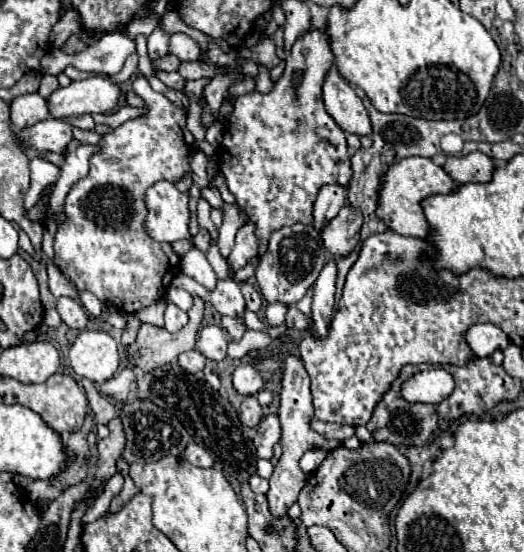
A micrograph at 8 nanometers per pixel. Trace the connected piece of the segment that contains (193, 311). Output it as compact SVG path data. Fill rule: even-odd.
M195 297L193 307L189 309L189 323L177 331L177 333L167 333L161 327L143 323L139 327L135 343L131 343L125 349L125 355L129 359L129 365L143 369L145 373L163 367L183 351L189 351L195 347L195 337L197 329L203 319L203 299Z

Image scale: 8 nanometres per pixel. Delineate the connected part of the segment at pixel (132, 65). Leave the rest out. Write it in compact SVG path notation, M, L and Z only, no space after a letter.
M131 53L131 55L127 57L125 67L121 69L121 73L115 75L115 81L117 81L117 79L129 79L129 77L133 77L133 75L135 75L135 69L137 69L137 61L139 61L139 55L137 55L137 53Z

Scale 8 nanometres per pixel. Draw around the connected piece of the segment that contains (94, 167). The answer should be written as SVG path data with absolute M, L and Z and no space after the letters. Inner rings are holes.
M141 73L133 79L133 91L145 101L149 113L101 137L99 153L91 155L89 175L79 179L65 197L65 221L57 227L53 243L55 265L79 291L91 291L127 313L137 313L161 299L177 275L179 255L169 243L157 243L145 231L145 191L161 179L181 181L191 171L189 159L195 153L193 135L183 131L183 109L153 91Z

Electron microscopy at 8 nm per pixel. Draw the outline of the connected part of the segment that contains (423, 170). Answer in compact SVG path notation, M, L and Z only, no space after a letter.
M409 157L403 159L395 165L391 165L381 179L381 189L379 189L379 203L375 215L395 233L405 235L405 237L423 237L429 233L423 209L421 209L421 199L435 195L435 193L451 193L455 189L455 183L451 177L435 165L427 157Z

